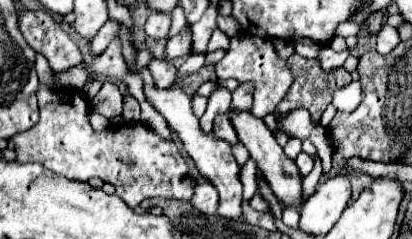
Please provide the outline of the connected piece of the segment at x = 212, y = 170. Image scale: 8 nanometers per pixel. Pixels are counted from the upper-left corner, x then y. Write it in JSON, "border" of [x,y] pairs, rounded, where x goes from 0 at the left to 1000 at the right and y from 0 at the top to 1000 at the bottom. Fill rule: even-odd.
{"border":[[[299,96],[289,105],[284,163],[299,188],[299,247],[308,264],[308,289],[347,331],[347,389],[352,389],[357,423],[371,439],[371,456],[381,473],[391,473],[400,490],[405,523],[434,565],[434,582],[449,607],[454,649],[473,674],[483,724],[527,782],[532,824],[536,824],[536,849],[532,849],[527,891],[541,900],[541,908],[551,908],[551,916],[580,916],[585,908],[585,766],[580,766],[580,690],[575,690],[575,674],[570,674],[570,657],[561,640],[561,607],[551,590],[532,582],[532,573],[507,573],[498,548],[488,548],[483,498],[478,498],[478,481],[468,473],[468,448],[464,448],[468,414],[454,389],[444,389],[434,364],[415,364],[415,381],[386,381],[376,364],[376,339],[367,322],[367,297],[352,289],[352,280],[347,289],[333,289],[333,272],[328,272],[333,264],[333,205],[323,188],[323,138]]]}

